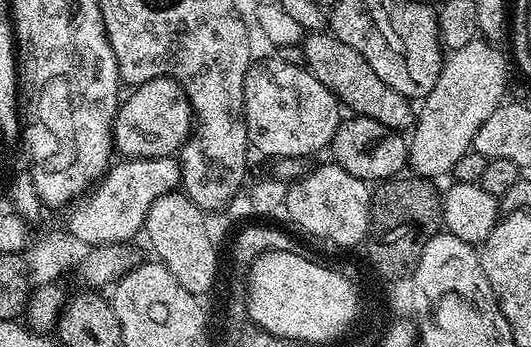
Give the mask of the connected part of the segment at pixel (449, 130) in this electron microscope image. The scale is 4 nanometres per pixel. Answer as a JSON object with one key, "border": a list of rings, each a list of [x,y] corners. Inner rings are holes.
{"border":[[[476,38],[469,42],[469,46],[454,49],[444,59],[443,69],[437,78],[437,86],[433,86],[433,90],[429,90],[429,94],[422,97],[420,104],[423,105],[420,108],[418,105],[417,119],[409,132],[407,163],[416,177],[436,178],[435,176],[443,176],[446,172],[448,175],[454,169],[455,163],[472,151],[475,131],[504,99],[503,91],[507,88],[509,60],[508,57],[507,60],[503,57],[501,49],[503,48],[483,38]]]}

